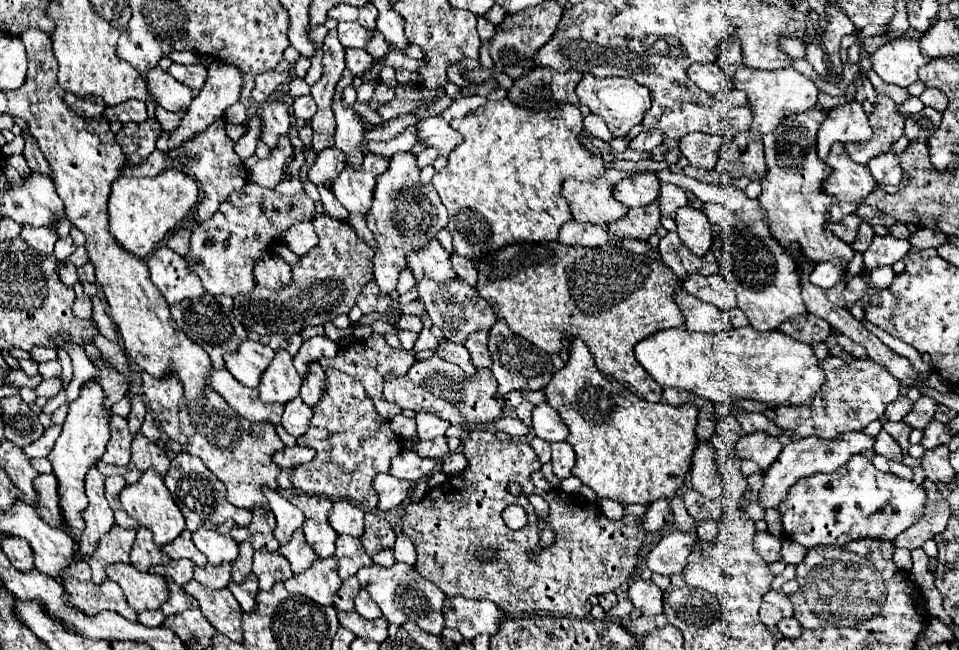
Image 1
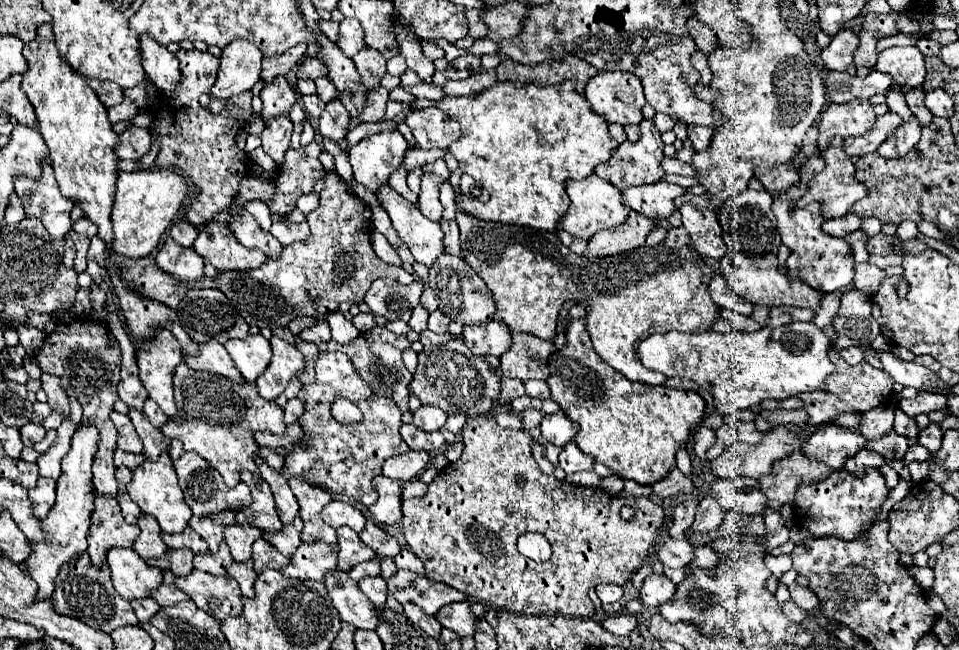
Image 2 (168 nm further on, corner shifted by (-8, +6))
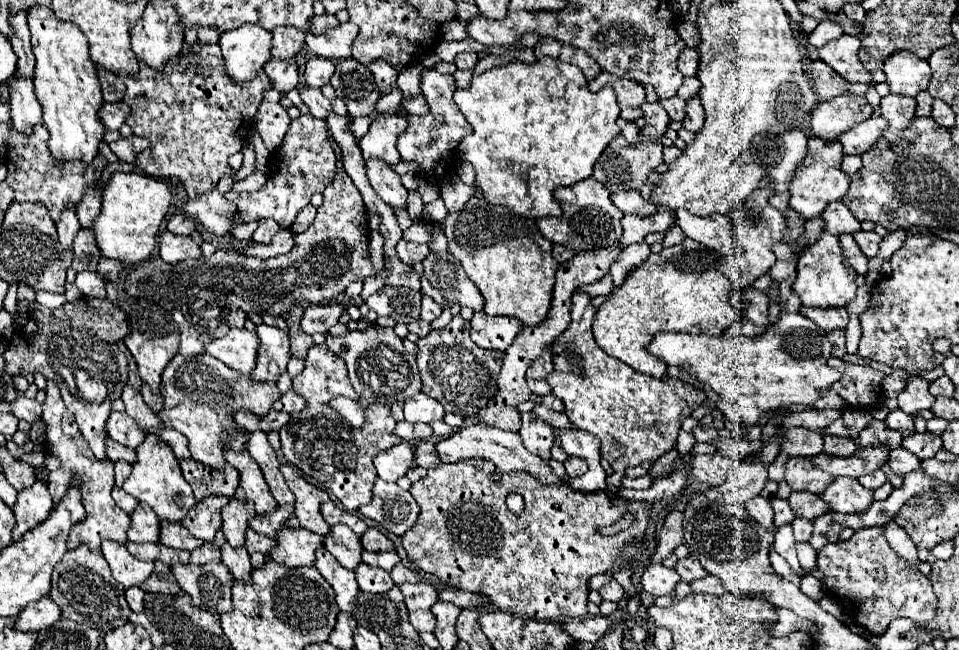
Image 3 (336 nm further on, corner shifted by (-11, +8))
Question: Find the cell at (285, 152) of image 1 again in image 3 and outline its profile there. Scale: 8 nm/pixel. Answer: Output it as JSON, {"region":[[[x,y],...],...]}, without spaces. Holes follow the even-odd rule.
{"region":[[[263,101],[259,105],[259,111],[255,115],[255,129],[257,133],[261,135],[265,147],[273,153],[281,147],[283,143],[283,137],[289,129],[289,115],[287,111],[279,105],[279,103],[269,103],[269,101]]]}

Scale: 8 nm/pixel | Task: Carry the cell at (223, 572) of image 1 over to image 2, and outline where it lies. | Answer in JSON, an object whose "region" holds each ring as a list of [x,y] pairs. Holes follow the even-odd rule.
{"region":[[[222,541],[218,553],[196,553],[194,555],[194,567],[212,575],[226,575],[226,567],[230,565],[232,555],[228,545]]]}

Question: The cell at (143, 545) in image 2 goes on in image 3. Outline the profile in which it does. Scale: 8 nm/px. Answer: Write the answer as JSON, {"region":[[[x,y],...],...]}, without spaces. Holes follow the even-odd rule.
{"region":[[[139,503],[137,509],[131,513],[131,529],[129,541],[133,543],[159,543],[159,517],[147,503]]]}

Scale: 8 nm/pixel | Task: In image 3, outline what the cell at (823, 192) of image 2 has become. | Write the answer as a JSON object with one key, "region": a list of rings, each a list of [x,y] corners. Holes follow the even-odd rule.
{"region":[[[811,137],[809,139],[809,149],[807,149],[807,155],[805,159],[799,163],[797,171],[795,171],[795,177],[793,177],[793,183],[789,185],[789,191],[791,191],[791,199],[789,199],[789,205],[799,213],[803,215],[805,219],[813,219],[813,217],[819,217],[823,213],[823,209],[827,207],[827,203],[831,201],[841,201],[845,191],[849,189],[849,175],[841,169],[841,161],[843,161],[843,147],[839,141],[833,141],[833,143],[827,143],[823,139],[817,139],[817,137]]]}

